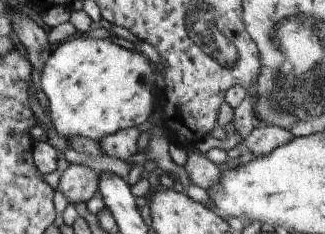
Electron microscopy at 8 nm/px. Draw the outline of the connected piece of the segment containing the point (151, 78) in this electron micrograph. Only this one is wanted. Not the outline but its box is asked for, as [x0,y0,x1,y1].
[35,34,159,142]

